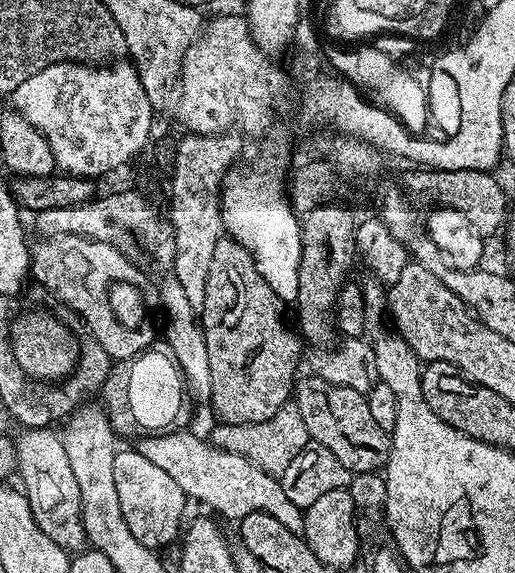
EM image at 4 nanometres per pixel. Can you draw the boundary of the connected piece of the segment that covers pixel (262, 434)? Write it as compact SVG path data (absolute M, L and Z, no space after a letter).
M292 404L278 411L270 420L262 420L258 424L239 426L220 422L213 428L210 441L219 450L242 456L258 468L262 468L262 472L273 476L284 474L286 468L290 468L290 463L294 461L294 456L298 456L298 452L302 452L310 444L306 420L302 420L300 411Z

